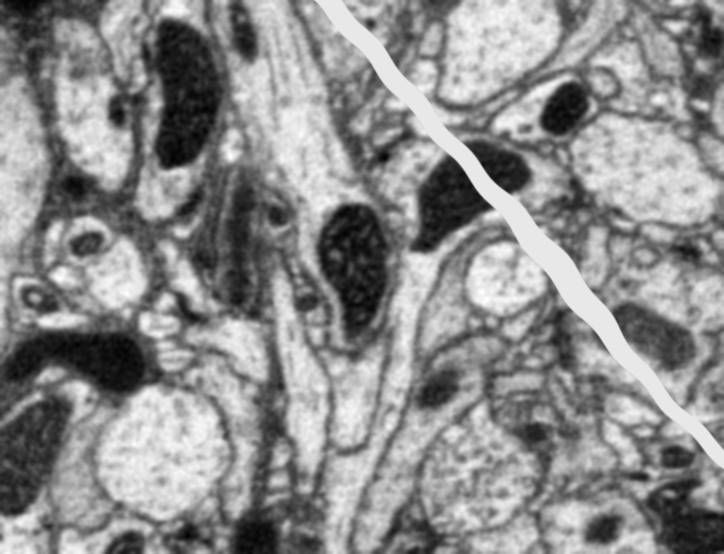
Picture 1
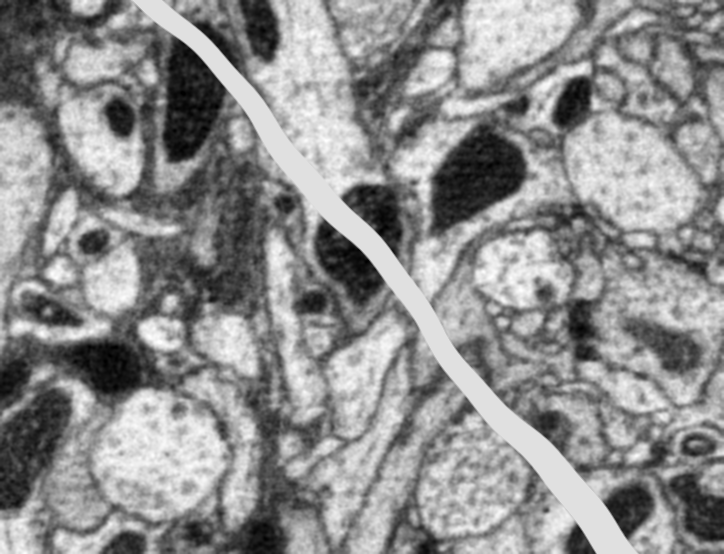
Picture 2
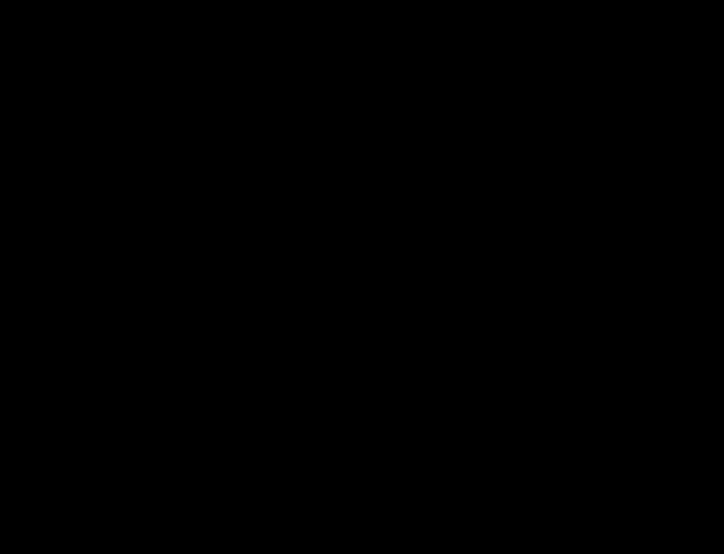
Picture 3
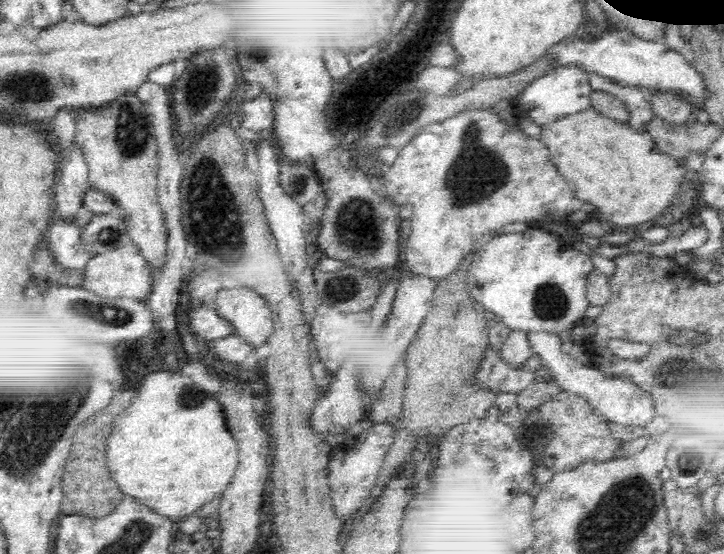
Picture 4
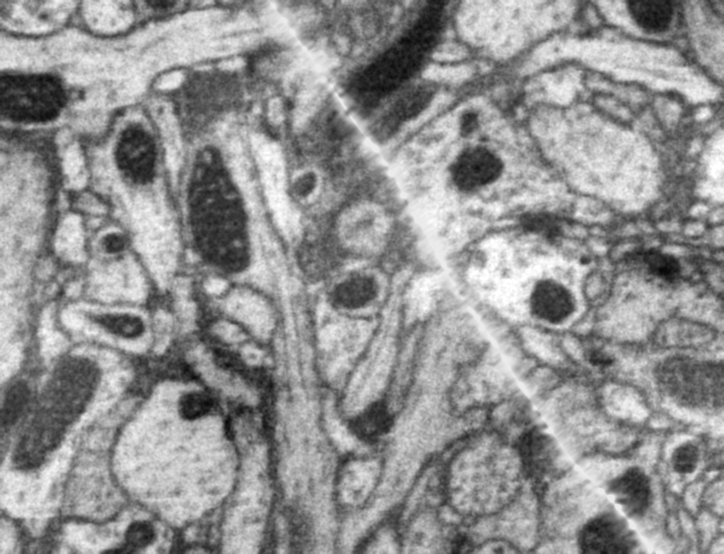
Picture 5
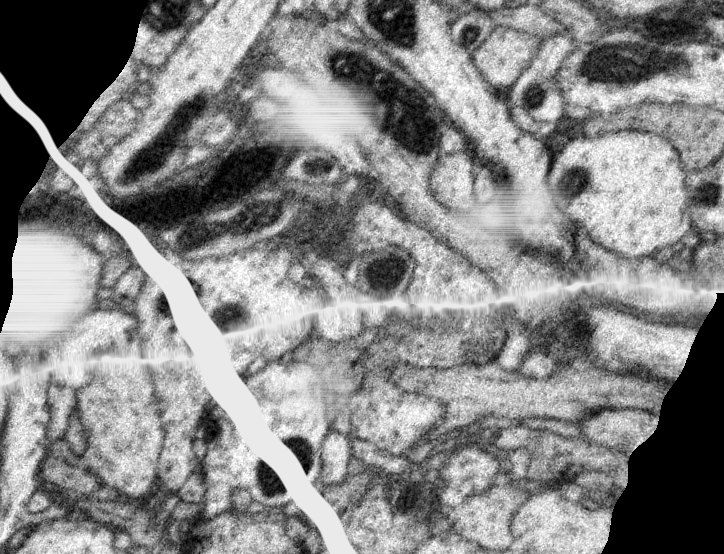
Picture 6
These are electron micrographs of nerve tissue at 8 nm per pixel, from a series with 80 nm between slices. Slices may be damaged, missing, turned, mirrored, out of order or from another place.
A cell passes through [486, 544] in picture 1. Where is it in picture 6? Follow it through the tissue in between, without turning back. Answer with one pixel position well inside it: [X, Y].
[484, 519]

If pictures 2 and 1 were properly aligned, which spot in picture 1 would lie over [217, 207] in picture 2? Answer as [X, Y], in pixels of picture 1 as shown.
[212, 212]

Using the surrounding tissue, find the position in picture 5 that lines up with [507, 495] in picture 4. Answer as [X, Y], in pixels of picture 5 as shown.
[511, 500]

